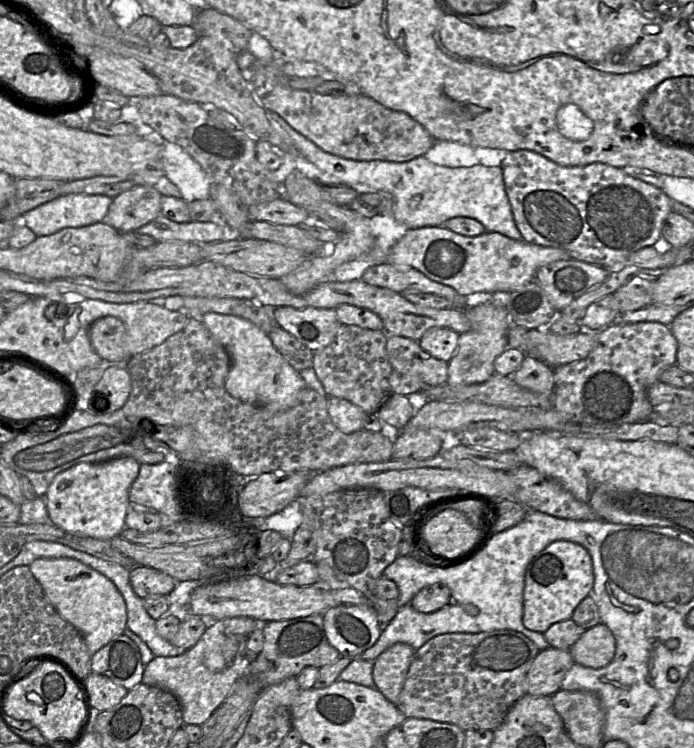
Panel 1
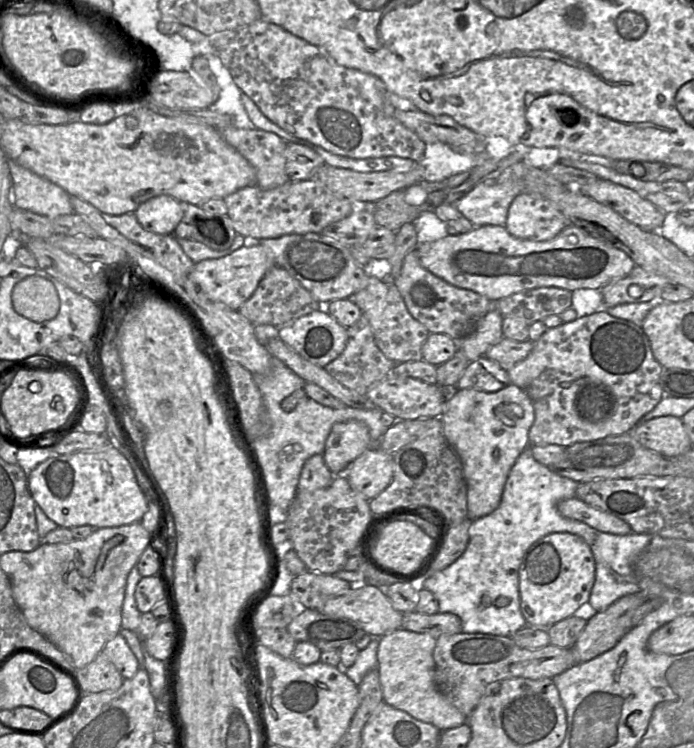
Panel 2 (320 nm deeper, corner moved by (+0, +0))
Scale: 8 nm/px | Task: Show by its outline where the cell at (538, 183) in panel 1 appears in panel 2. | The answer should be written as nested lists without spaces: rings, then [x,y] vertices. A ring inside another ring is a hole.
[[[525,191],[512,201],[504,227],[516,238],[547,241],[569,224],[570,220],[549,200]]]

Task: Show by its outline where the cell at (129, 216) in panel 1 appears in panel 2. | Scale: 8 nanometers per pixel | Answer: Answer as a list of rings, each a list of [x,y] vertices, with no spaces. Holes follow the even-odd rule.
[[[158,195],[140,204],[134,214],[145,230],[168,235],[182,220],[187,204],[190,203],[181,203],[169,195]]]

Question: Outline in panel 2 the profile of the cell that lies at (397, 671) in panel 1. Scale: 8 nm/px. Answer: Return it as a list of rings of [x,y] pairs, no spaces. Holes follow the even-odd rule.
[[[400,628],[382,636],[379,640],[377,670],[385,703],[417,720],[432,724],[441,732],[457,728],[467,722],[468,717],[453,706],[435,685],[433,658],[435,638],[426,633]]]

